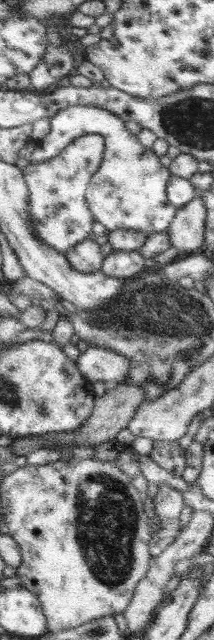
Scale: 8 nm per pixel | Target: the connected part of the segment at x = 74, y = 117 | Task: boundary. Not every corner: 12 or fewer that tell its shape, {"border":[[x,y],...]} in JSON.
{"border":[[74,105],[28,159],[103,137],[85,191],[107,231],[167,231],[170,176],[114,113]]}

